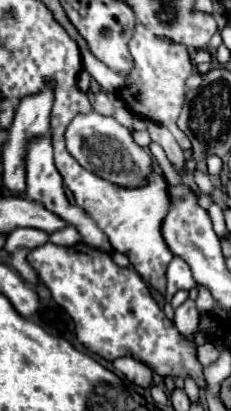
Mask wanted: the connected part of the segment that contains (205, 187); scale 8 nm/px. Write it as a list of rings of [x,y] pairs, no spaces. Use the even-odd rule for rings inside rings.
[[[195,170],[195,182],[197,182],[197,188],[199,188],[199,192],[201,192],[201,194],[211,196],[211,192],[213,192],[213,184],[211,184],[211,180],[209,180],[203,172]]]

